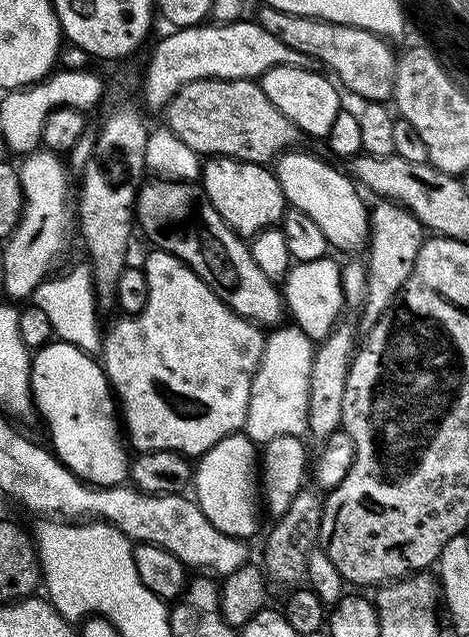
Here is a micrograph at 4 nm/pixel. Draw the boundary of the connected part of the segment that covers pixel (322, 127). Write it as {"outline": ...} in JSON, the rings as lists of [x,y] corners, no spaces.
{"outline":[[[275,66],[267,70],[258,81],[262,92],[266,92],[266,100],[270,100],[270,104],[274,104],[274,108],[278,108],[286,120],[293,122],[300,129],[301,135],[308,137],[309,134],[312,138],[324,140],[334,124],[334,116],[338,116],[342,108],[341,91],[327,73],[319,69],[307,70],[306,66]]]}

